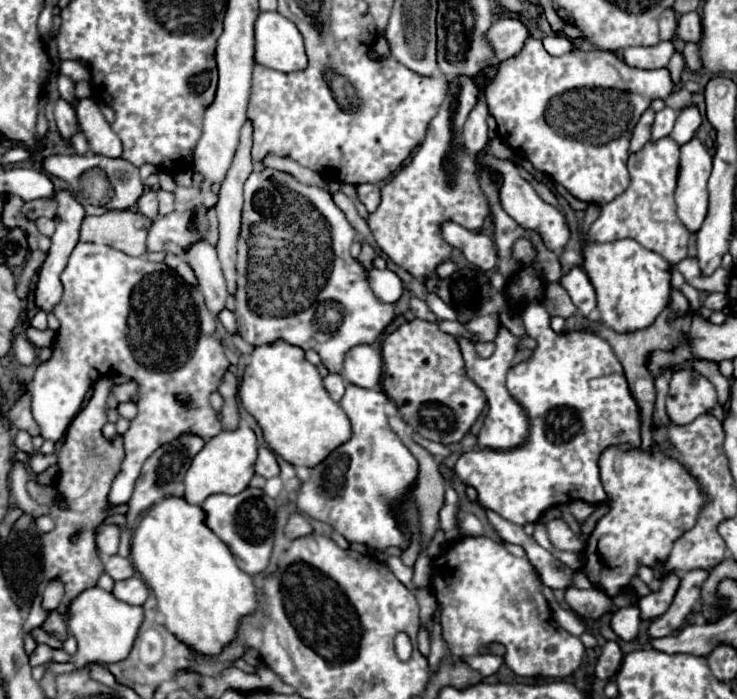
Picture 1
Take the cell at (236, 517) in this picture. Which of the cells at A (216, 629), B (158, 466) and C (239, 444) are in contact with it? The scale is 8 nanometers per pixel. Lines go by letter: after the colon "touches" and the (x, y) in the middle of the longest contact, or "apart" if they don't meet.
A: touches (225, 544)
B: apart
C: touches (224, 493)

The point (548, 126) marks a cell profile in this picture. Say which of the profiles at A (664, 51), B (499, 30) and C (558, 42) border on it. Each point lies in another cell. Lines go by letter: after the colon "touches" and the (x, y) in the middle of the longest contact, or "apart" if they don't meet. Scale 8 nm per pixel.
A: touches (637, 67)
B: touches (517, 51)
C: touches (555, 55)

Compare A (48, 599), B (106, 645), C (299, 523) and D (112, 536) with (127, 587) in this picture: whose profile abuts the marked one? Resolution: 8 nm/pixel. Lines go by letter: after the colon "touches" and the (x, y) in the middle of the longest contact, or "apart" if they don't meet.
A: apart
B: touches (124, 601)
C: apart
D: apart

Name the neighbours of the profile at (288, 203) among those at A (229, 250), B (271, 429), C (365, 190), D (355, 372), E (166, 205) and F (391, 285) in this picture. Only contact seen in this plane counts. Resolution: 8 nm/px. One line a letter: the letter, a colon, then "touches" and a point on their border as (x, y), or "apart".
A: touches (239, 232)
B: touches (282, 341)
C: apart
D: touches (352, 348)
E: apart
F: touches (374, 292)

